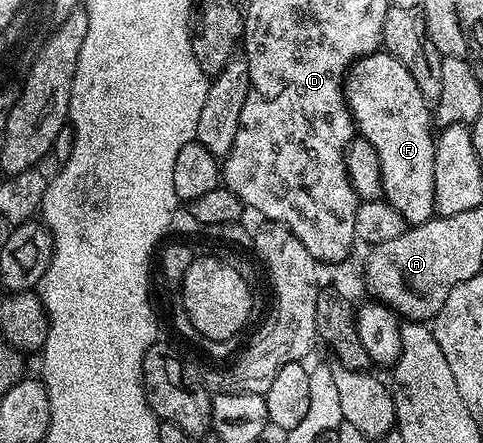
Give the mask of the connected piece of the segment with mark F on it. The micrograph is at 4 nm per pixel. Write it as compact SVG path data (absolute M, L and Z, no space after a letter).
M378 52L350 65L344 87L356 133L366 138L379 156L384 201L391 203L410 227L429 221L435 214L437 144L431 106L419 92L419 84L398 58Z

